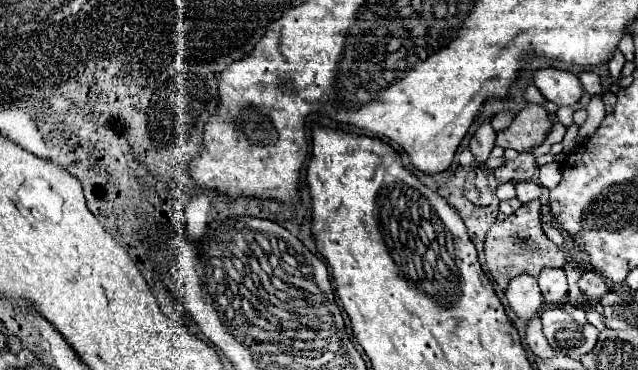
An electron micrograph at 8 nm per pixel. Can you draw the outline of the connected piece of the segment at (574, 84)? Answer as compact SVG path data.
M555 68L535 72L535 86L541 90L541 94L549 102L553 102L557 106L573 106L585 94L583 86L575 74L561 72Z

